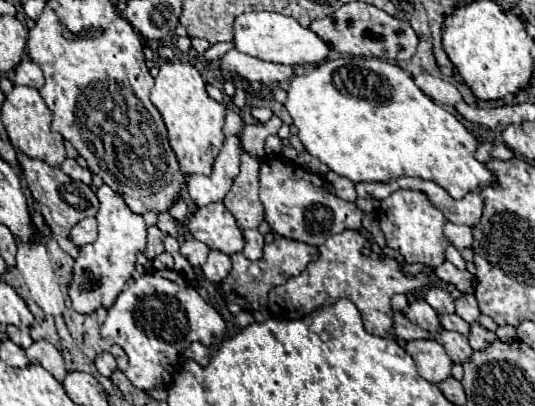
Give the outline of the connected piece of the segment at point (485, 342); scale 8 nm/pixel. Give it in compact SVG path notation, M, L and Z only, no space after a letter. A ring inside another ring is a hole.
M471 322L471 332L469 332L469 344L473 350L483 350L487 348L493 340L497 340L495 332L485 330L479 322Z

